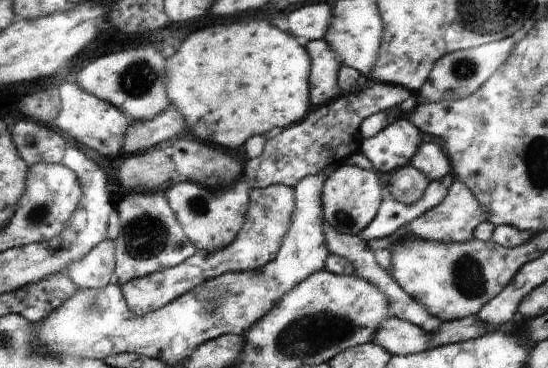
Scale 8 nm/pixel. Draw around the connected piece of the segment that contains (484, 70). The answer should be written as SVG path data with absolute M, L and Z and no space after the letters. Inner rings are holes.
M511 36L493 43L479 45L473 49L457 50L453 54L440 57L433 64L429 81L422 86L421 90L417 91L419 100L439 102L466 98L469 95L473 95L497 73L499 66L502 66L507 61L516 45L517 42Z

